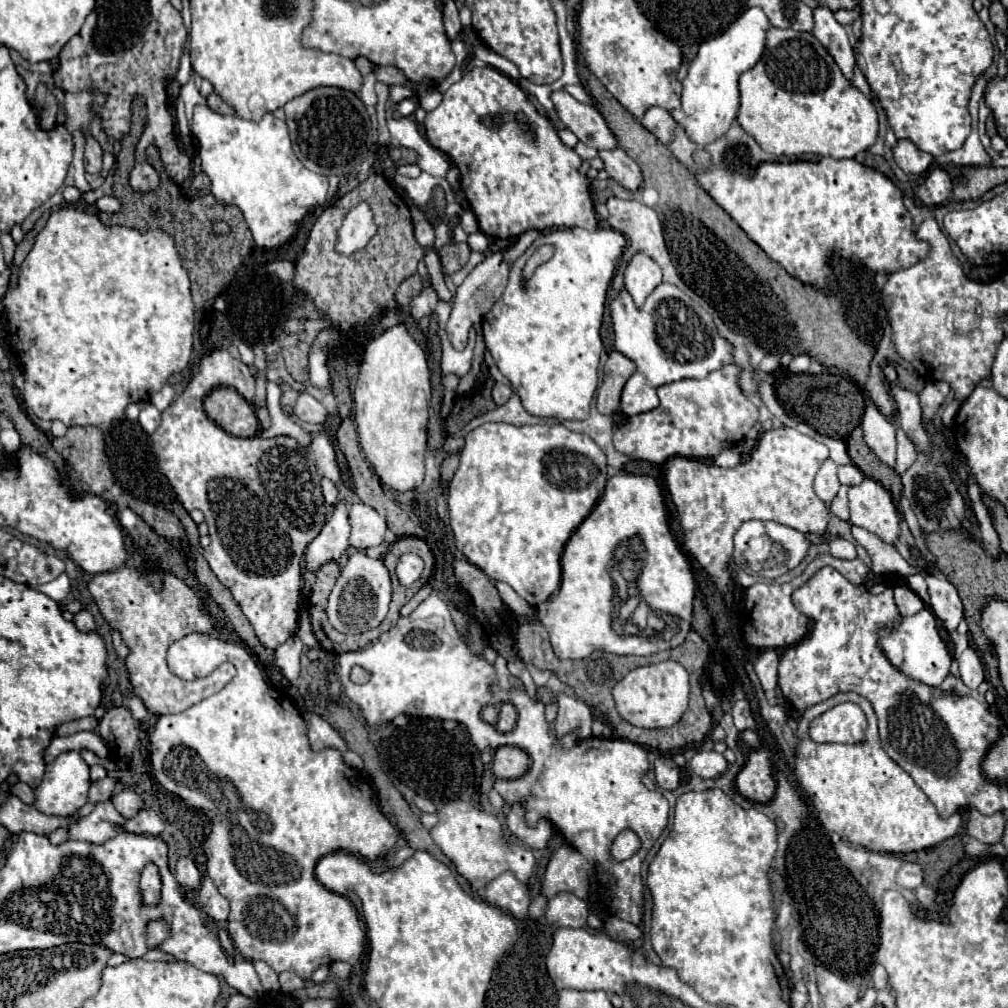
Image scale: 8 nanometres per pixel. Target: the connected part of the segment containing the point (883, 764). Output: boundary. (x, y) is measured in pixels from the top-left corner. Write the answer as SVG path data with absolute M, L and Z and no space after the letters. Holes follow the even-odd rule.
M837 693L835 697L813 705L799 719L797 733L801 745L797 747L795 767L801 791L809 799L811 813L829 831L841 835L841 839L861 845L877 853L911 853L929 849L947 837L953 837L961 825L961 815L953 813L943 819L923 789L881 749L877 735L877 717L867 699L857 693ZM851 701L865 709L869 727L865 731L865 743L841 745L841 743L815 743L809 737L809 725L815 717L827 709Z

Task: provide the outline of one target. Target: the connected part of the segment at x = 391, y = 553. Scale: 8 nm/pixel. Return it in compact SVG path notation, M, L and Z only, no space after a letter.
M401 537L401 539L397 539L393 543L393 547L387 551L387 555L383 557L383 563L387 565L391 575L395 575L395 565L397 565L397 561L403 553L417 553L425 561L425 571L423 571L421 579L413 583L413 585L425 585L429 575L431 575L431 569L433 569L433 555L431 555L427 543L419 537Z

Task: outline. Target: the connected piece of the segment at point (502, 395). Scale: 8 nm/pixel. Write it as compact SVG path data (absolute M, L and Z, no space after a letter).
M495 383L495 387L493 387L493 401L497 403L497 405L503 405L503 403L507 403L507 399L513 395L513 389L509 387L509 385L503 385L503 383Z

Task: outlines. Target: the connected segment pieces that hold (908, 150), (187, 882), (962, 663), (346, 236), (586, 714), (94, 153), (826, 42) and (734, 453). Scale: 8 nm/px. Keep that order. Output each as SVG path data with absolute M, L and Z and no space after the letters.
M899 139L893 145L893 159L909 175L921 175L933 161L929 153L917 149L909 139Z
M181 857L175 867L175 879L185 887L185 889L197 889L201 885L199 871L195 863L189 857Z
M967 647L961 657L959 657L959 675L963 679L963 683L969 687L969 689L977 689L983 679L985 679L985 673L983 673L983 663L979 659L979 655L975 653L973 647Z
M369 203L355 205L343 219L343 225L337 233L337 251L339 255L353 255L365 249L371 239L377 235L377 223Z
M563 691L557 697L559 715L555 719L555 733L565 735L579 727L581 737L591 737L591 709L577 697L569 697Z
M87 133L87 147L85 147L85 171L87 173L99 173L101 171L101 147L93 139L91 133Z
M817 7L813 11L815 17L815 29L813 35L823 43L823 47L829 51L829 55L835 59L839 69L843 71L845 79L853 79L853 67L855 67L855 57L853 57L853 47L847 39L847 33L843 25L839 25L833 17L833 13L827 7Z
M729 447L729 449L725 449L725 451L721 451L715 459L713 459L713 463L717 465L717 467L735 467L737 463L741 461L741 453L735 449L735 447Z

